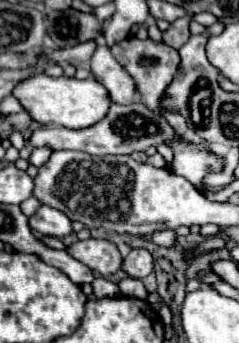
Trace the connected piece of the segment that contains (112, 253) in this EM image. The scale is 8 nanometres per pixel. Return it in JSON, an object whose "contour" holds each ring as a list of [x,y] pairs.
{"contour":[[[106,239],[76,241],[68,247],[68,253],[104,277],[122,269],[122,255],[118,247]]]}

